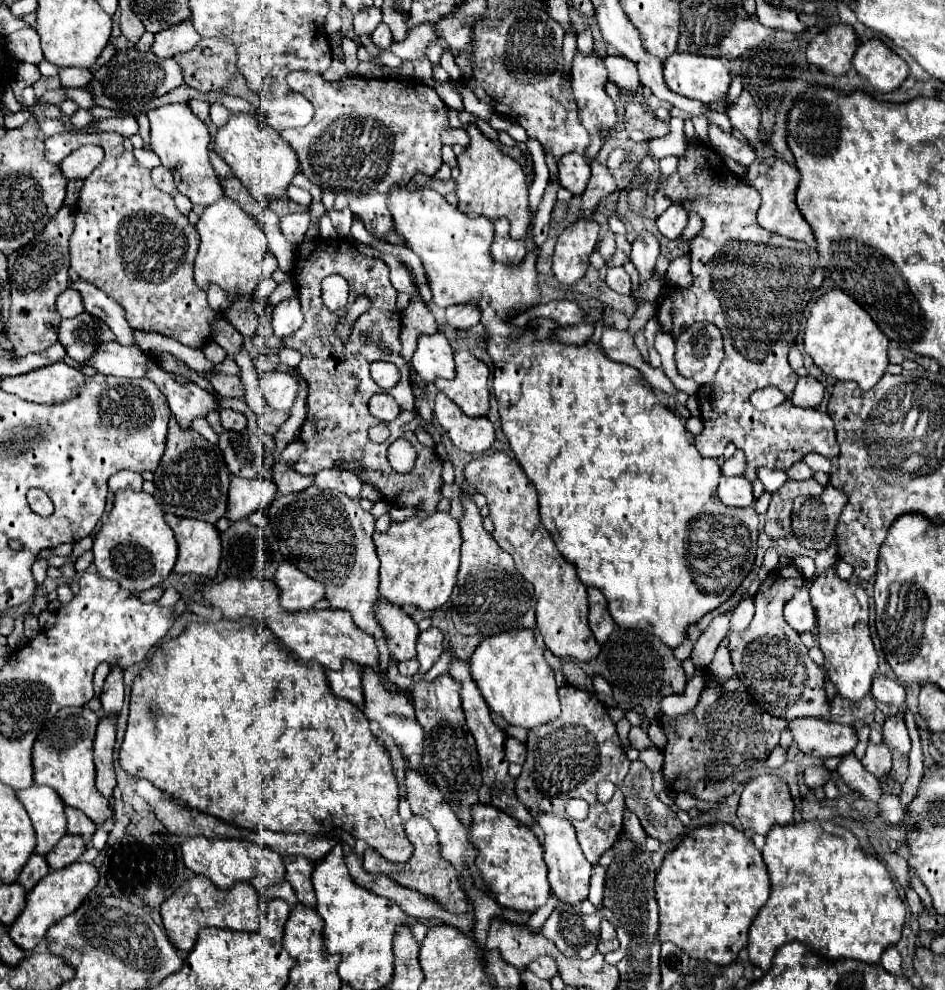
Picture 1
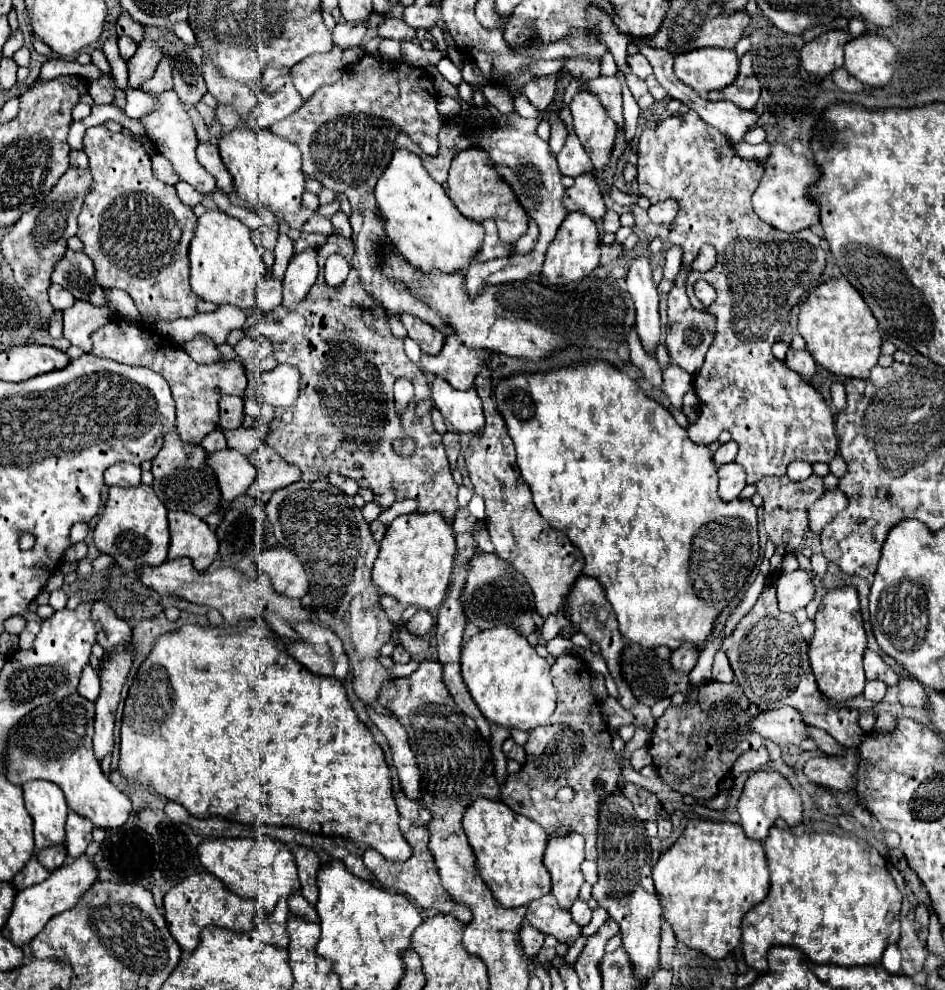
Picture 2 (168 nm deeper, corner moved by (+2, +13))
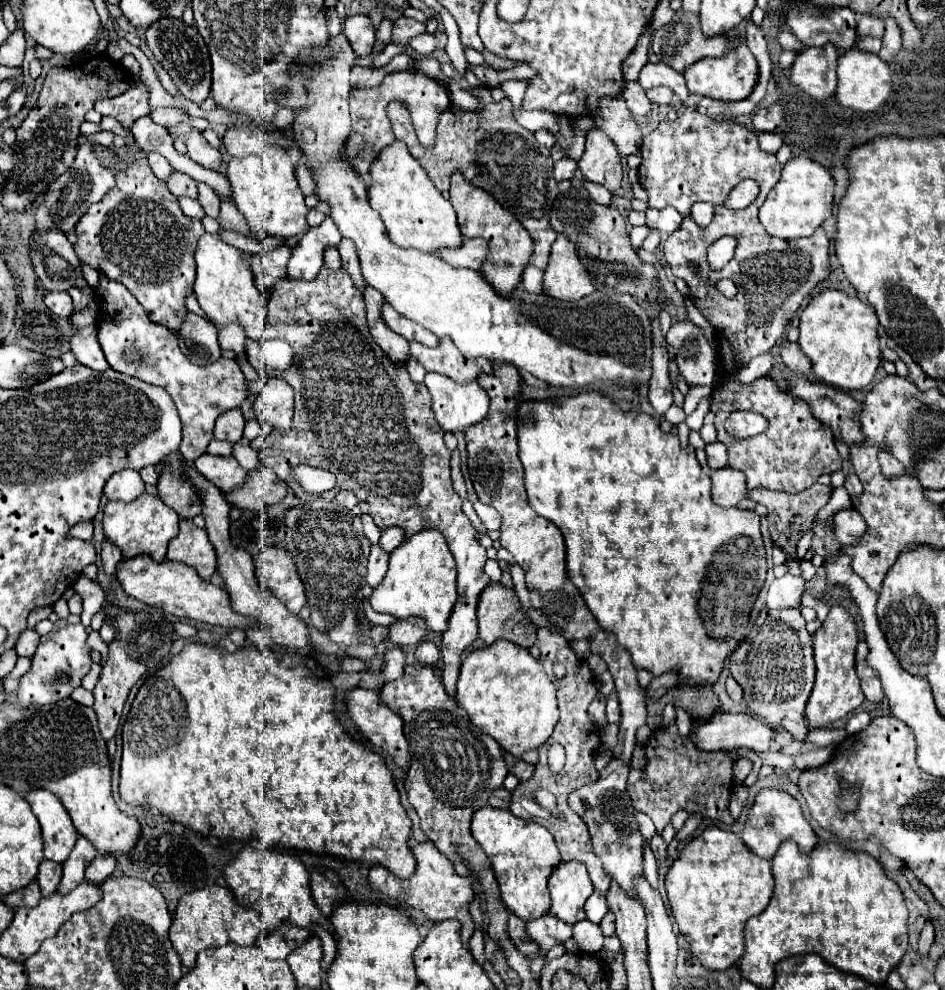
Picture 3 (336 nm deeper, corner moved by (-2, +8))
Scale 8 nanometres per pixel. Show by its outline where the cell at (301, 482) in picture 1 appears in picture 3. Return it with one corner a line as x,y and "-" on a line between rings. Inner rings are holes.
266,465
256,467
248,473
246,481
240,487
234,487
230,493
224,493
224,499
238,509
258,511
262,507
278,503
288,491
288,485
272,473

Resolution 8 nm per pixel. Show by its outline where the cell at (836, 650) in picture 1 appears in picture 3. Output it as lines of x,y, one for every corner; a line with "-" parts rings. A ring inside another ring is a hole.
832,607
828,619
812,635
812,641
816,659
816,681
804,709
804,723
808,729
824,729
830,727
830,723
852,713
864,701
860,679
854,671
854,653
860,639
852,615
844,607

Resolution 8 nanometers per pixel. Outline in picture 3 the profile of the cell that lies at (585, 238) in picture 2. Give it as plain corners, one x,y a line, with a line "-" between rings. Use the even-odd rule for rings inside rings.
558,235
544,271
542,293
560,301
580,301
592,291
594,285
578,259
576,247
564,235

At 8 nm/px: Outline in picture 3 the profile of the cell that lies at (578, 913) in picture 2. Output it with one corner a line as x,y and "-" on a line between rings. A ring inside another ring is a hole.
588,919
584,921
578,921
574,925
574,941
578,943
578,947
586,953
598,953
602,949
602,941
604,941
604,935
600,931
600,927

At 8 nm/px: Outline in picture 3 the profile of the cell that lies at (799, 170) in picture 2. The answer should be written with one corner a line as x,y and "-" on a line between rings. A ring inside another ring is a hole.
794,157
782,169
782,179
776,183
768,199
760,207
760,223
768,235
778,239
798,239
810,237
830,215
834,207
834,177
820,163

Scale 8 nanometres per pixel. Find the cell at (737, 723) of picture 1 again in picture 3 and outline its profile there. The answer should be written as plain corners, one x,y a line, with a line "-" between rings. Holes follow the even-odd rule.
676,725
654,731
644,749
648,759
644,775
634,787
628,787
628,793
634,809
646,813
654,821
658,833
670,823
670,815
674,815
680,809
688,813
698,813
714,823
736,823
736,819
732,819
728,811
734,759
730,759
724,751
708,753
696,749
696,745
688,741
688,737
678,735
-
652,785
658,785
658,791
652,789

